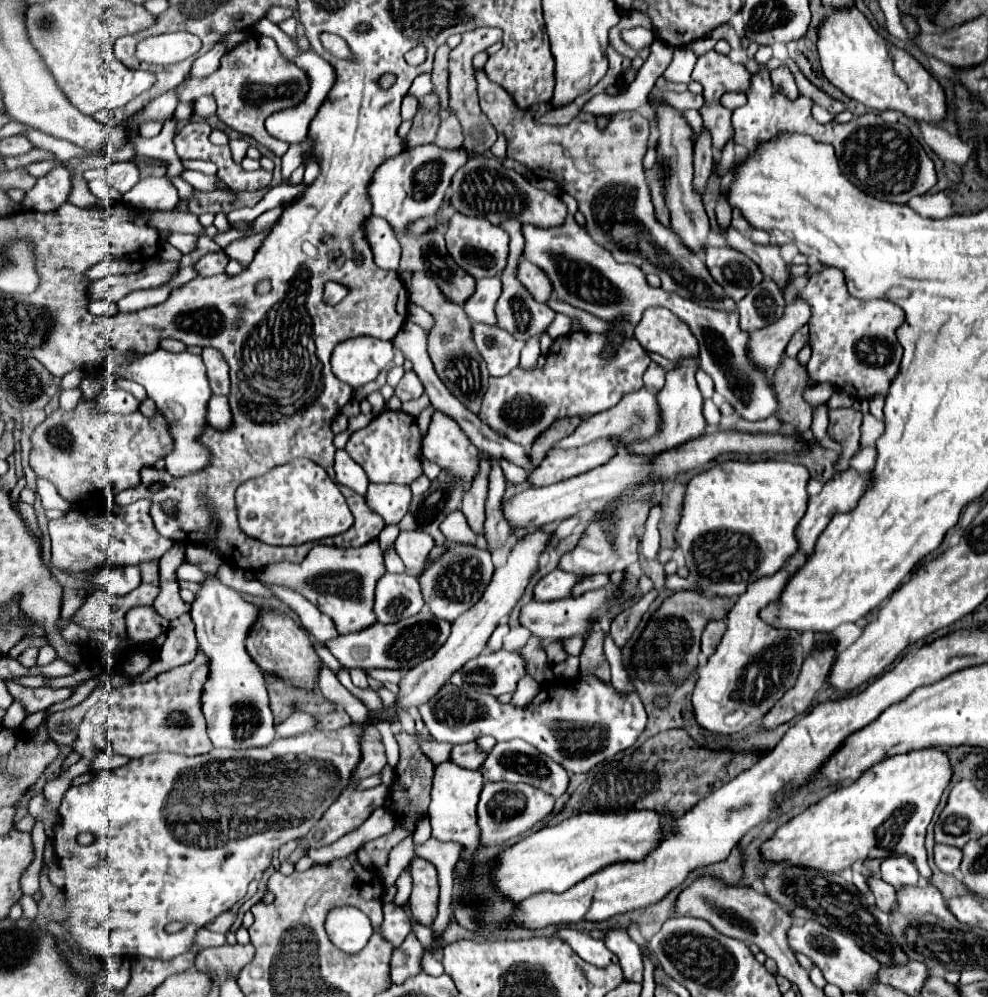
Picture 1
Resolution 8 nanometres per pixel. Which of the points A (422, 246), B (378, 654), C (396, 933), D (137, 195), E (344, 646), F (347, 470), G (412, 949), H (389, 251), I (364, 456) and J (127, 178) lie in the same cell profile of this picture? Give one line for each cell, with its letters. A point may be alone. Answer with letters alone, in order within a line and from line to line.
A
B E
C
D
F
G
H
I
J

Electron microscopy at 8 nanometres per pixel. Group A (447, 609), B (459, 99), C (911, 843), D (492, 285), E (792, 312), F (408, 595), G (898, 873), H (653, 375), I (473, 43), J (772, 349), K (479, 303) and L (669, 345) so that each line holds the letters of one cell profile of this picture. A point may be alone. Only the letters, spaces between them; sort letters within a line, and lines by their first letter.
A
B I
C
D K
E J
F
G
H
L

